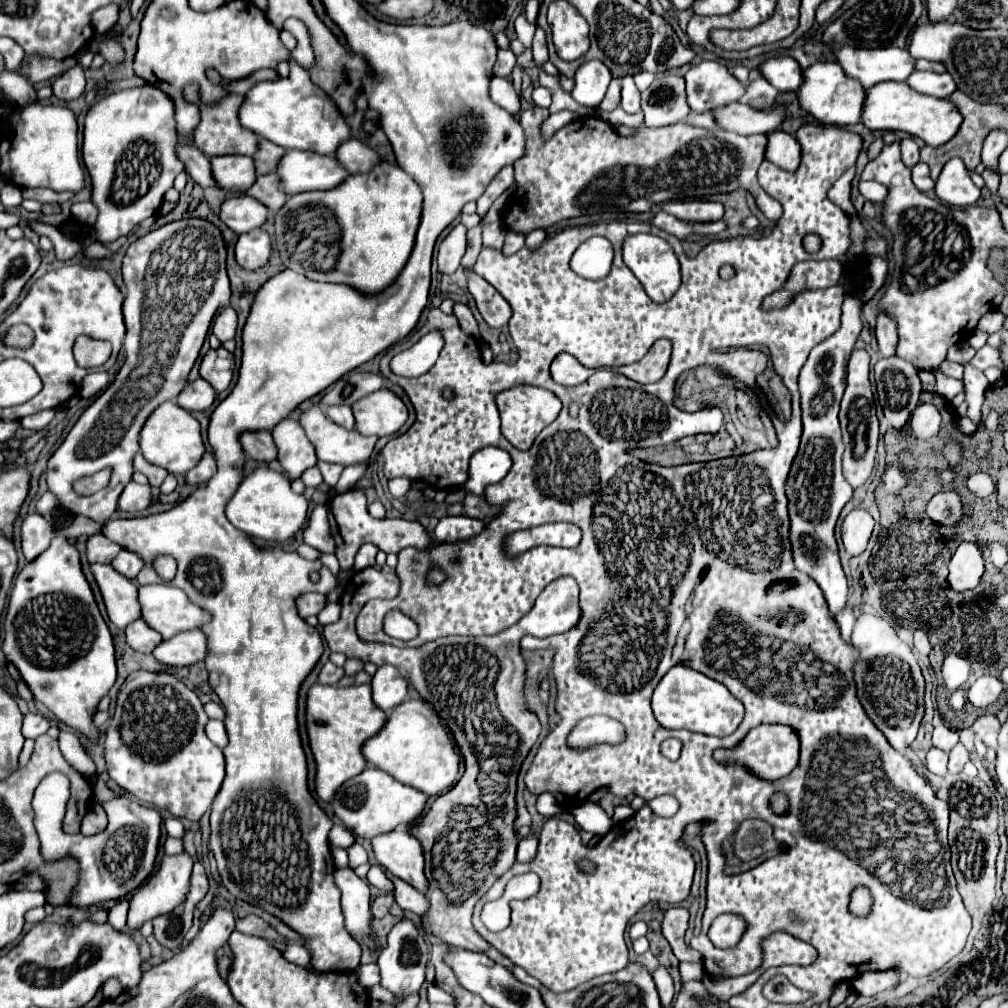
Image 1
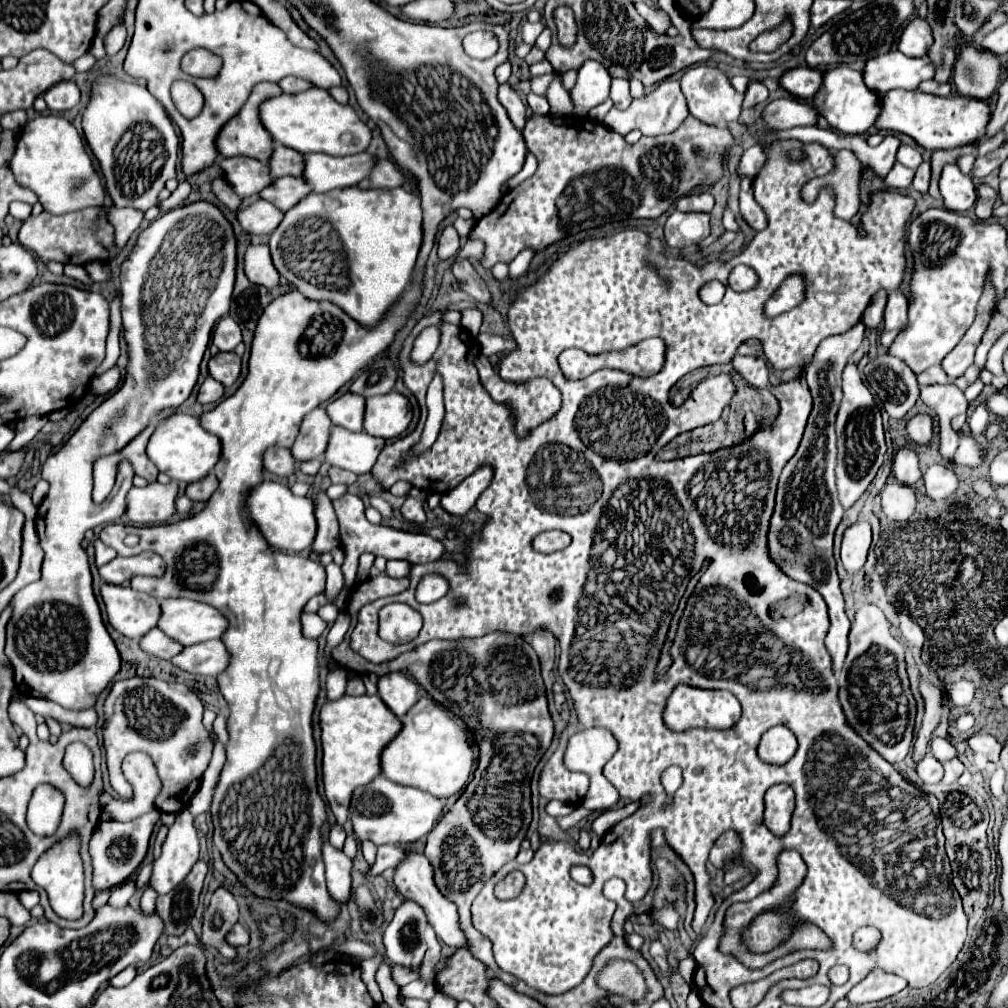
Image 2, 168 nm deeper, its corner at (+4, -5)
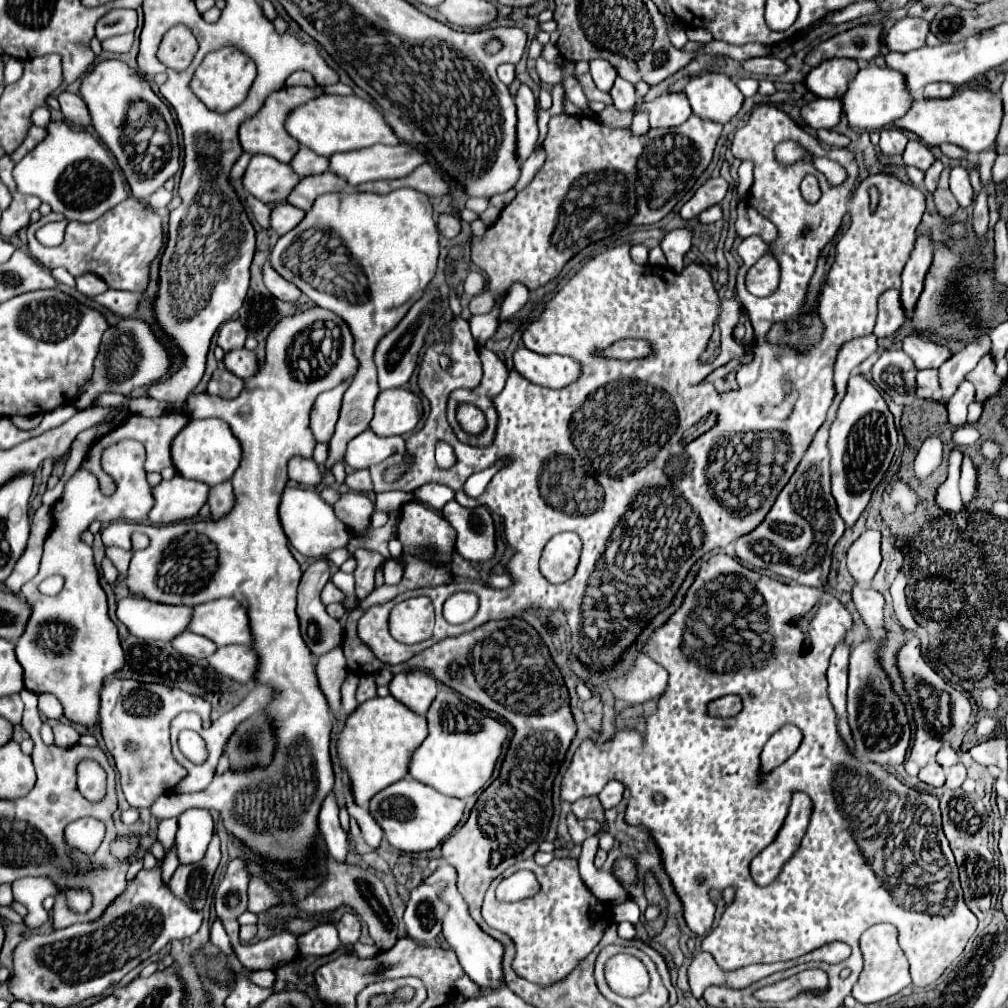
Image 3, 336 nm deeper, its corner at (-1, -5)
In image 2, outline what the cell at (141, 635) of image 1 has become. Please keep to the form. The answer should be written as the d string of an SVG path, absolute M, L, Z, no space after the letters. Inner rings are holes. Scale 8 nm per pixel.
M151 629L141 641L139 641L141 649L161 657L161 659L173 659L175 655L179 655L183 651L183 645L177 643L175 639L171 639L169 635L165 635L161 629Z

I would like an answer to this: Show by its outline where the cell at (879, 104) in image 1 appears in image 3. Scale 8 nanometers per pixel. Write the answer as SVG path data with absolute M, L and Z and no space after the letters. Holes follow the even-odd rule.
M968 87L968 89L954 93L948 99L924 99L924 97L914 99L910 111L898 121L894 121L894 125L916 133L930 147L952 143L976 155L994 145L1000 123L1002 123L1002 115L1004 111L1002 111L1000 95L994 95L990 89Z

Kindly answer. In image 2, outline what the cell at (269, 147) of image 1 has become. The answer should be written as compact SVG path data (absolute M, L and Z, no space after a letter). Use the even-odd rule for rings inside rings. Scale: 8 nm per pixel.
M277 145L277 149L271 155L269 167L271 167L271 175L275 175L277 179L285 177L285 175L301 175L303 173L303 155L285 145Z

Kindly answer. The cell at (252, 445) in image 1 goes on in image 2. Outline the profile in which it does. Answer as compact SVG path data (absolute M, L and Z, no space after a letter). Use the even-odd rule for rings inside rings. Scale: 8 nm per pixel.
M285 447L267 449L267 455L265 455L265 469L267 471L287 479L295 473L295 465L297 465L297 461L289 449L285 449Z

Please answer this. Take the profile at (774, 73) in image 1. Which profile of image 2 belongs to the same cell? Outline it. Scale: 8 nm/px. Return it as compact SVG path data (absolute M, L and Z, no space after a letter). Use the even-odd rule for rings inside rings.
M797 67L781 77L781 87L799 99L813 99L815 93L821 89L821 85L823 85L823 73L819 69Z

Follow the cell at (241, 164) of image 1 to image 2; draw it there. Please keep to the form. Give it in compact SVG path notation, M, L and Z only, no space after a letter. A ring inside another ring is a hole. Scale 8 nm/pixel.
M251 157L219 159L219 167L223 169L225 179L241 197L259 195L267 185L273 183L269 165Z

